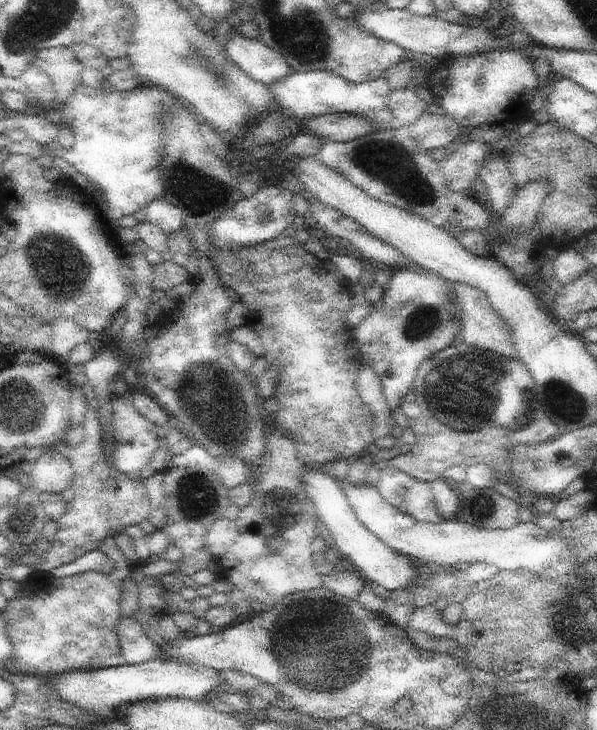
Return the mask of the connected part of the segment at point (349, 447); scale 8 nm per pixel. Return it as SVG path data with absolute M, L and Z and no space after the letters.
M284 235L279 236L270 242L257 244L256 246L242 247L237 251L221 251L215 249L212 252L212 256L209 256L214 263L214 266L221 274L221 281L235 290L238 293L239 300L246 306L248 312L248 324L260 335L262 344L265 346L265 356L268 364L276 363L281 370L282 382L278 385L274 397L280 402L280 410L275 413L276 426L282 431L288 430L290 434L296 434L300 436L300 440L306 444L308 450L304 452L297 452L298 458L303 461L305 466L312 468L320 467L321 464L326 464L330 460L338 460L338 456L342 454L344 458L354 457L358 458L362 454L366 453L368 446L373 444L372 427L373 427L373 414L370 407L364 404L361 399L360 393L356 390L356 372L363 364L363 356L358 352L356 346L354 346L354 340L352 340L353 330L348 326L347 314L351 307L351 281L344 276L344 273L336 267L336 264L332 263L328 259L318 259L316 255L310 253L308 250L304 250L304 246L295 237L286 237Z

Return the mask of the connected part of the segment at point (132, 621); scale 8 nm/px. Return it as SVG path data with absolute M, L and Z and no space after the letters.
M120 617L118 640L124 661L135 665L163 658L163 650L146 633L134 617Z

